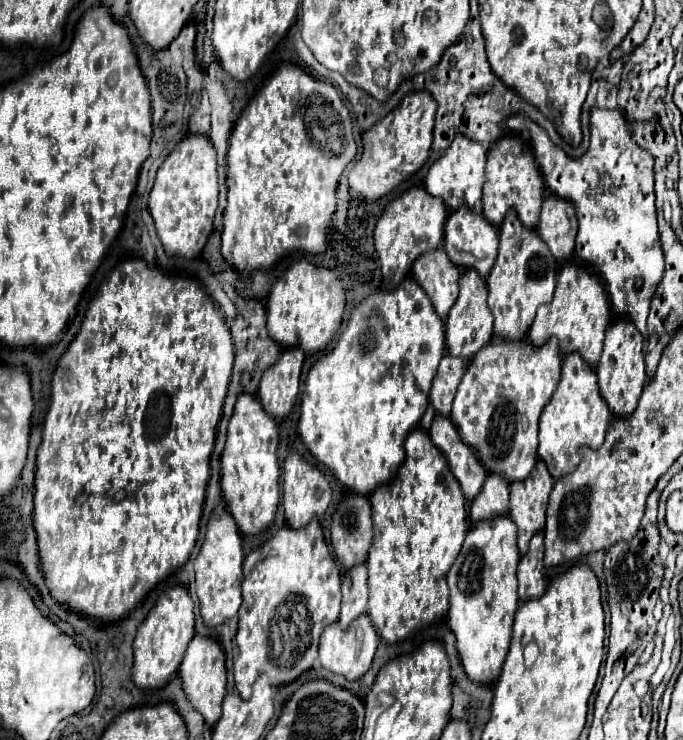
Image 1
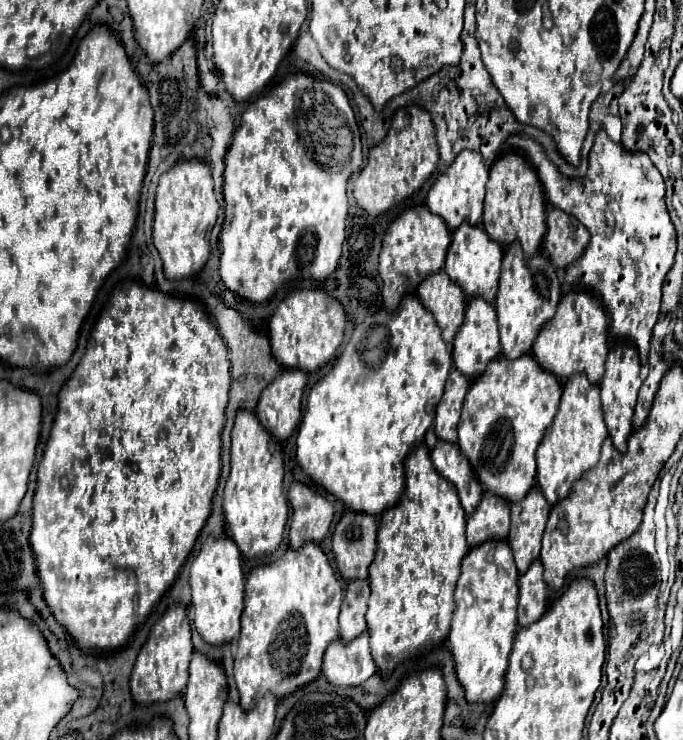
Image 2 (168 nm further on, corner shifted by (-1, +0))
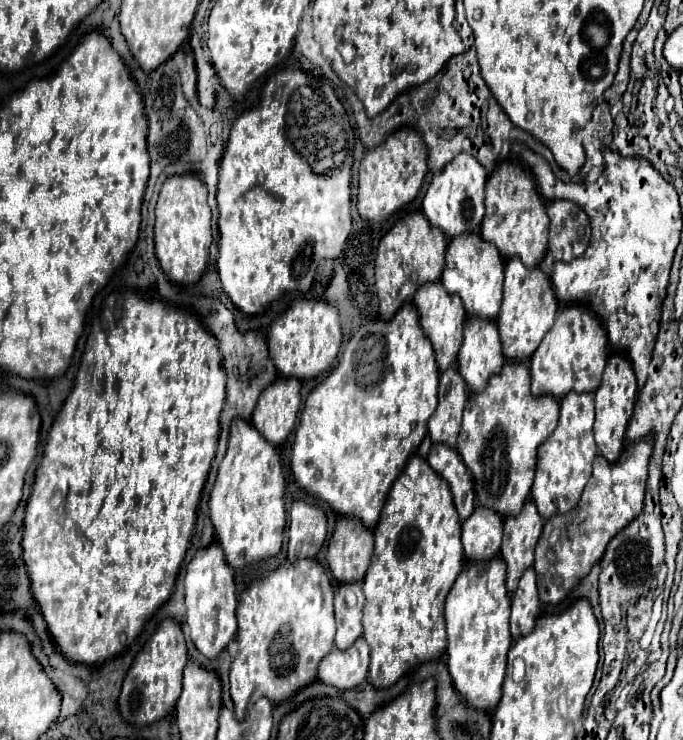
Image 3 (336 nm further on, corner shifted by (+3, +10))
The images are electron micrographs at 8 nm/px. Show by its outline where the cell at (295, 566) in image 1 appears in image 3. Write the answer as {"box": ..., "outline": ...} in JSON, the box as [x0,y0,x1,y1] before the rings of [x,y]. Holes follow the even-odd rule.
{"box":[230,558,334,720],"outline":[[[312,558],[298,560],[296,564],[284,564],[266,576],[256,576],[252,584],[242,592],[238,602],[238,654],[230,668],[230,696],[234,702],[236,720],[244,720],[248,710],[258,698],[282,702],[294,696],[300,688],[316,680],[320,660],[334,650],[334,590],[326,570]]]}

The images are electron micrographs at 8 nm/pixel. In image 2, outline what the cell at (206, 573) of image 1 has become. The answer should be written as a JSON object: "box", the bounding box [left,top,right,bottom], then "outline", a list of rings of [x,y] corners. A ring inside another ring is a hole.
{"box":[190,536,244,644],"outline":[[[208,536],[190,568],[190,588],[194,606],[194,626],[208,644],[230,642],[240,632],[240,614],[244,608],[244,570],[242,554],[228,536]]]}

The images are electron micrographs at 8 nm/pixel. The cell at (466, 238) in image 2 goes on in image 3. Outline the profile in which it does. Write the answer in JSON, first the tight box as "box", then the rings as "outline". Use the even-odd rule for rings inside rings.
{"box":[442,234,504,320],"outline":[[[476,234],[458,236],[446,250],[446,268],[442,274],[442,286],[448,294],[462,298],[468,316],[480,316],[482,320],[494,320],[502,306],[504,284],[504,258],[494,244],[480,240]]]}

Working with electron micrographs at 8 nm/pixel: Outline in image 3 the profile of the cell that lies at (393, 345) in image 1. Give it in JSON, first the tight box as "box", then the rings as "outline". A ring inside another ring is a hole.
{"box":[290,304,440,530],"outline":[[[404,304],[390,322],[374,320],[364,324],[346,344],[338,368],[334,368],[332,374],[306,398],[290,460],[296,484],[304,492],[326,502],[336,514],[360,518],[366,528],[372,530],[392,480],[400,476],[404,464],[426,436],[428,418],[436,410],[438,382],[440,374],[434,350],[418,326],[416,308],[412,304]]]}

